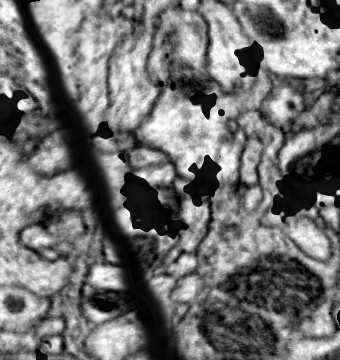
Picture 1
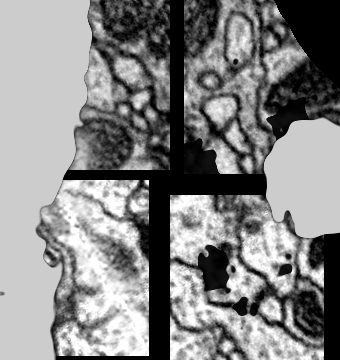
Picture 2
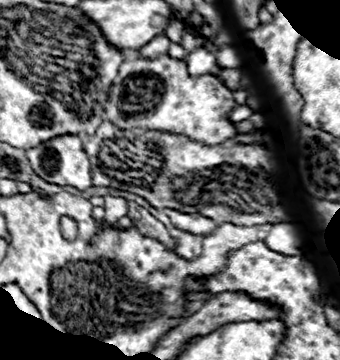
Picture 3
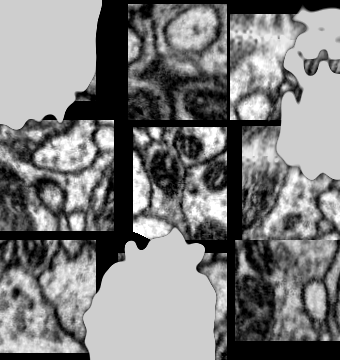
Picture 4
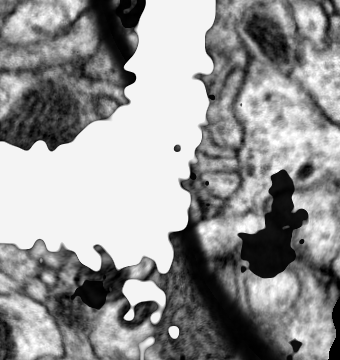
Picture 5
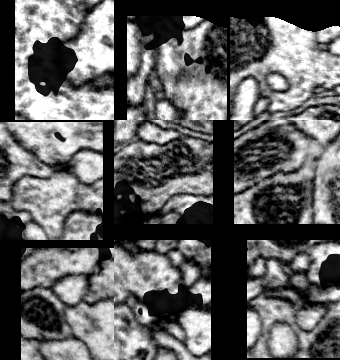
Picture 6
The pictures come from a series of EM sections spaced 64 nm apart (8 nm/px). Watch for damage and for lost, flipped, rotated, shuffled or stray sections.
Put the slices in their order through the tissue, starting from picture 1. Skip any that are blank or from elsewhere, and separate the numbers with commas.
1, 2, 6, 3, 5, 4

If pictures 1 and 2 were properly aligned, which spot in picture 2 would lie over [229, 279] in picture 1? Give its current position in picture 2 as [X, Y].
[155, 56]

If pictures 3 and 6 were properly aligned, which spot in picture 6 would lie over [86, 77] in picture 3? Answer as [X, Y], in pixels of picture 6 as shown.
[331, 200]

